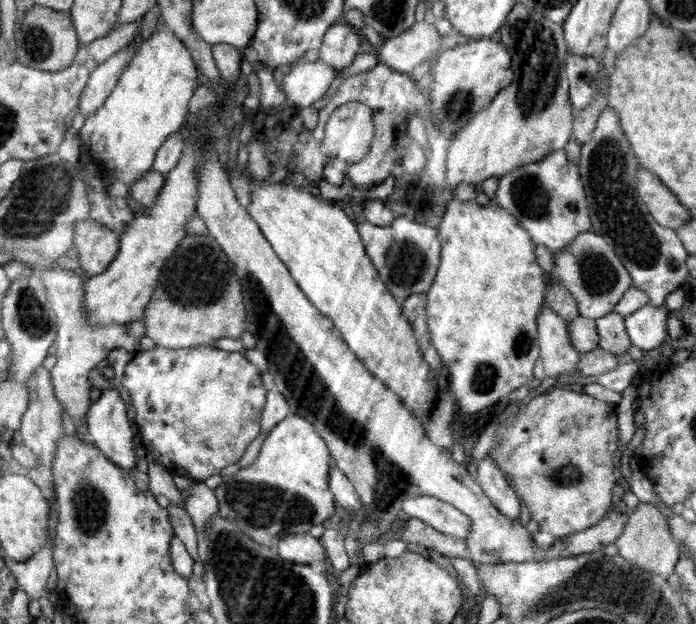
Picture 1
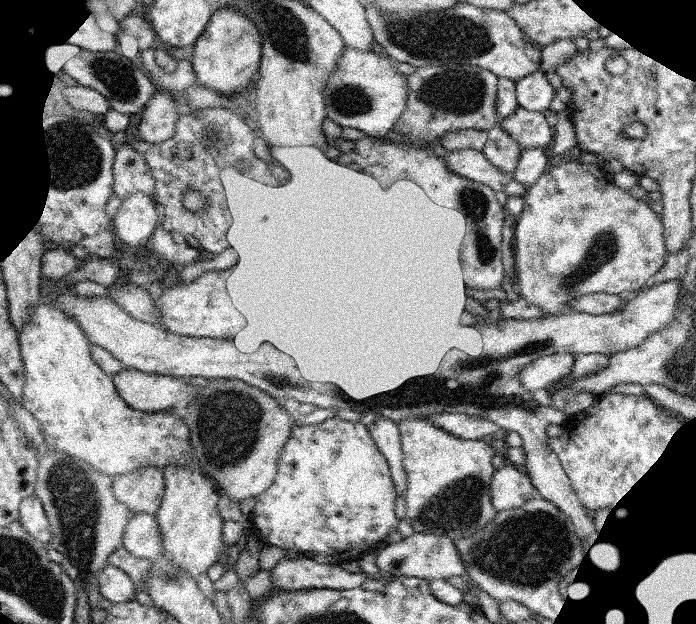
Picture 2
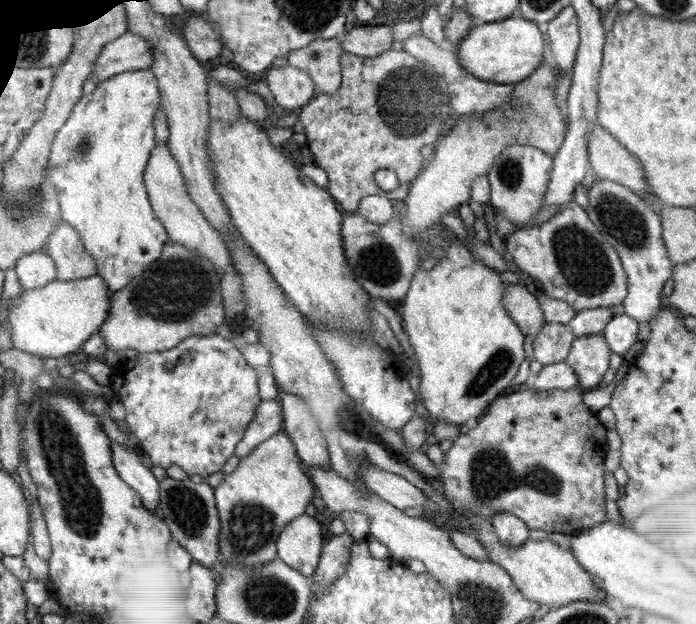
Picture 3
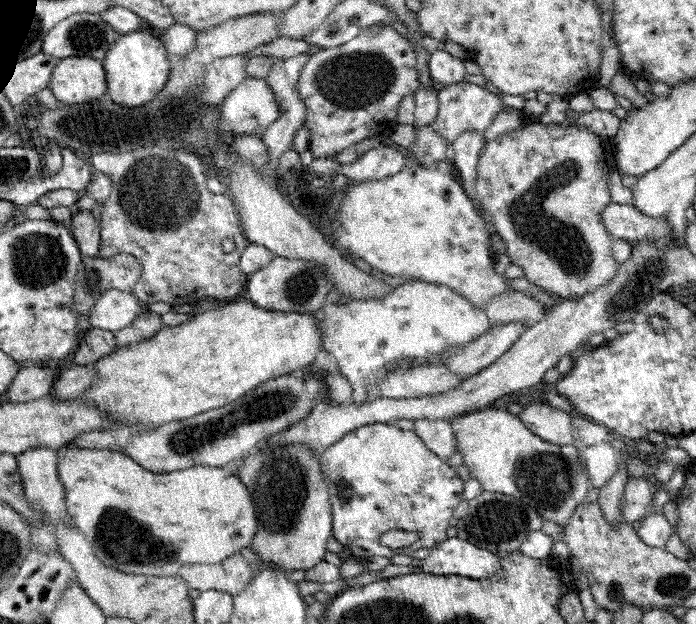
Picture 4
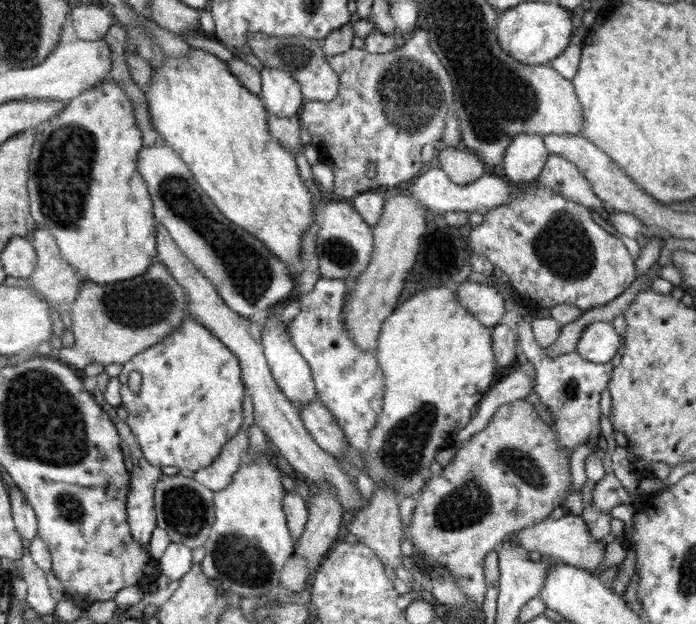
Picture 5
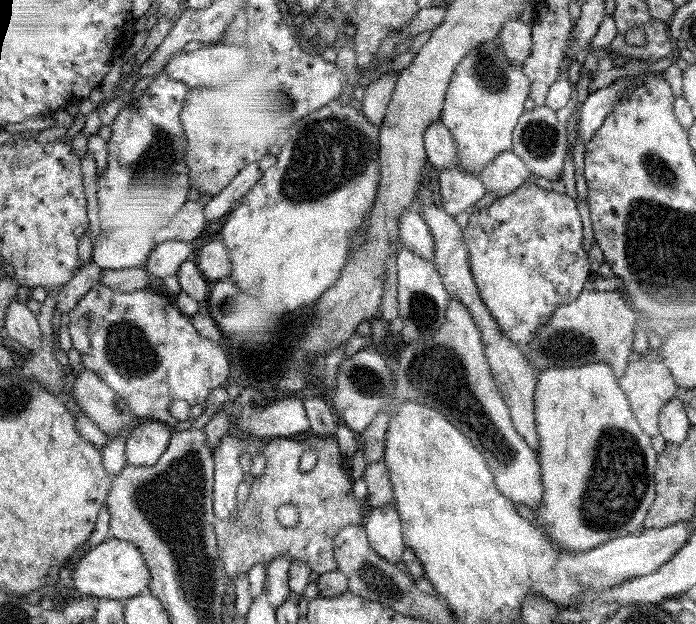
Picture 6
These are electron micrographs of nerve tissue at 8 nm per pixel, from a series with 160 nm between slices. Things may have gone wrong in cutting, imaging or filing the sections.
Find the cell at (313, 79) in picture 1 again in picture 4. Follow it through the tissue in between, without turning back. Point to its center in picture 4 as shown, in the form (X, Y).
(114, 310)

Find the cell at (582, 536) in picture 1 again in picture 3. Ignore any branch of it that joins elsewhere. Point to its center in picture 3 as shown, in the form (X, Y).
(674, 411)

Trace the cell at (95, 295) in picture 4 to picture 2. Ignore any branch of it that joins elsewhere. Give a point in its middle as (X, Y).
(131, 172)

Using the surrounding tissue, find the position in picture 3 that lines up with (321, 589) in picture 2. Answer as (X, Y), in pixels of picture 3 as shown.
(109, 455)

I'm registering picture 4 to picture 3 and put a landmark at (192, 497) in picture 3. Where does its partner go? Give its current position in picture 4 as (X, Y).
(482, 513)

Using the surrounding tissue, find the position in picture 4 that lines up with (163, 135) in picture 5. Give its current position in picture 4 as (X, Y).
(127, 441)

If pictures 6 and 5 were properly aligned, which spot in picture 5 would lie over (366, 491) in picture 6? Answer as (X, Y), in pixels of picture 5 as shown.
(305, 137)

